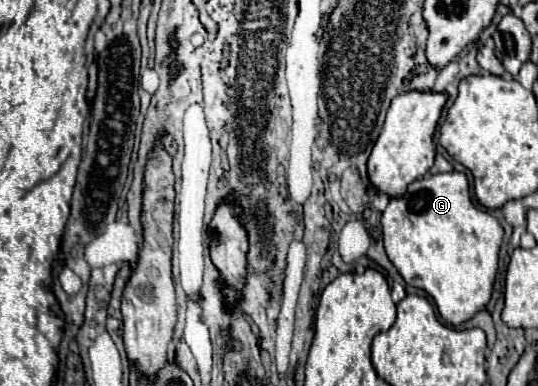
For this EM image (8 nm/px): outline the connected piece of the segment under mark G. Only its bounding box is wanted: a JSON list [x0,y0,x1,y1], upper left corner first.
[381,173,503,325]

